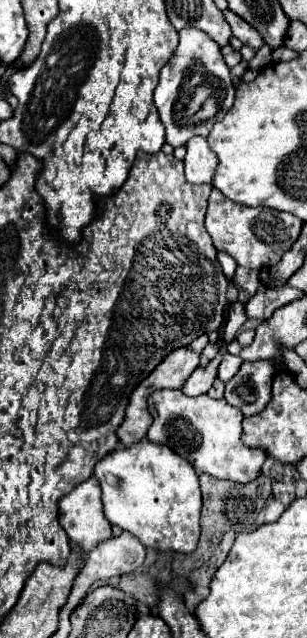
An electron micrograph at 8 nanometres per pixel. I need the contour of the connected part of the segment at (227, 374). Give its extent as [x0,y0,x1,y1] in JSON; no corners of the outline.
[218,353,242,383]

